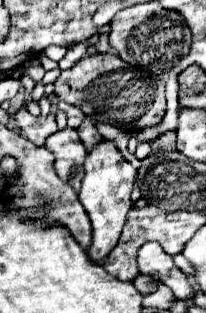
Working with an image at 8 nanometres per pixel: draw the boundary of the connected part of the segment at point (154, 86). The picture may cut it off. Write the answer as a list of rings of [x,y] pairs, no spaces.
[[[97,53],[83,57],[71,69],[59,75],[55,81],[55,93],[59,99],[79,107],[95,121],[117,127],[135,125],[135,131],[157,125],[167,111],[163,79],[145,71],[141,73],[129,63],[123,63],[115,53]]]

